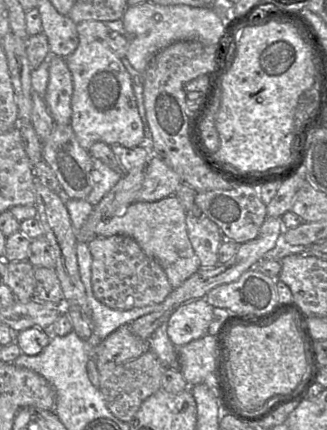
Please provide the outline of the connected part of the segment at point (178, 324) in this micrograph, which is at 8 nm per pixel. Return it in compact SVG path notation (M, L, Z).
M204 298L180 305L167 320L167 334L177 348L208 334L213 309Z

